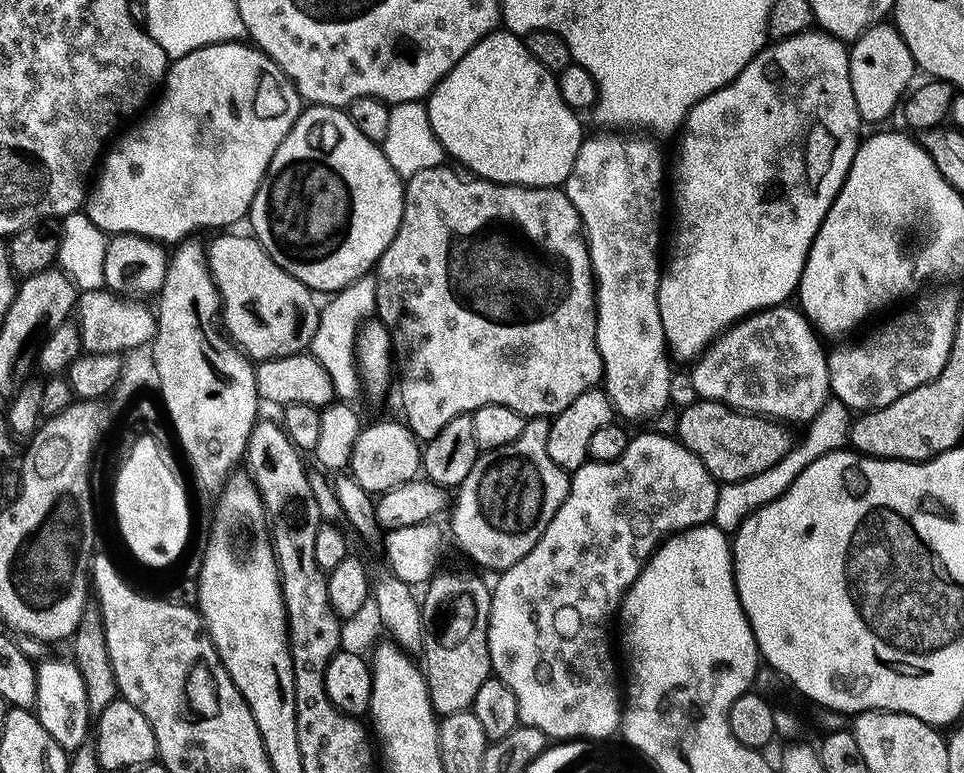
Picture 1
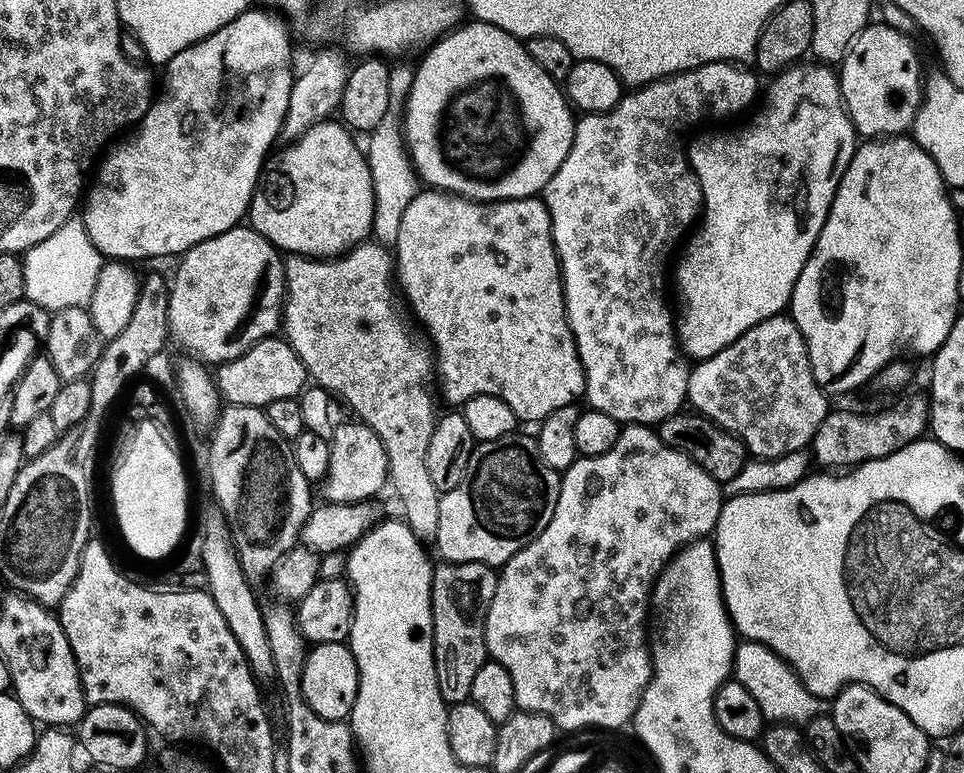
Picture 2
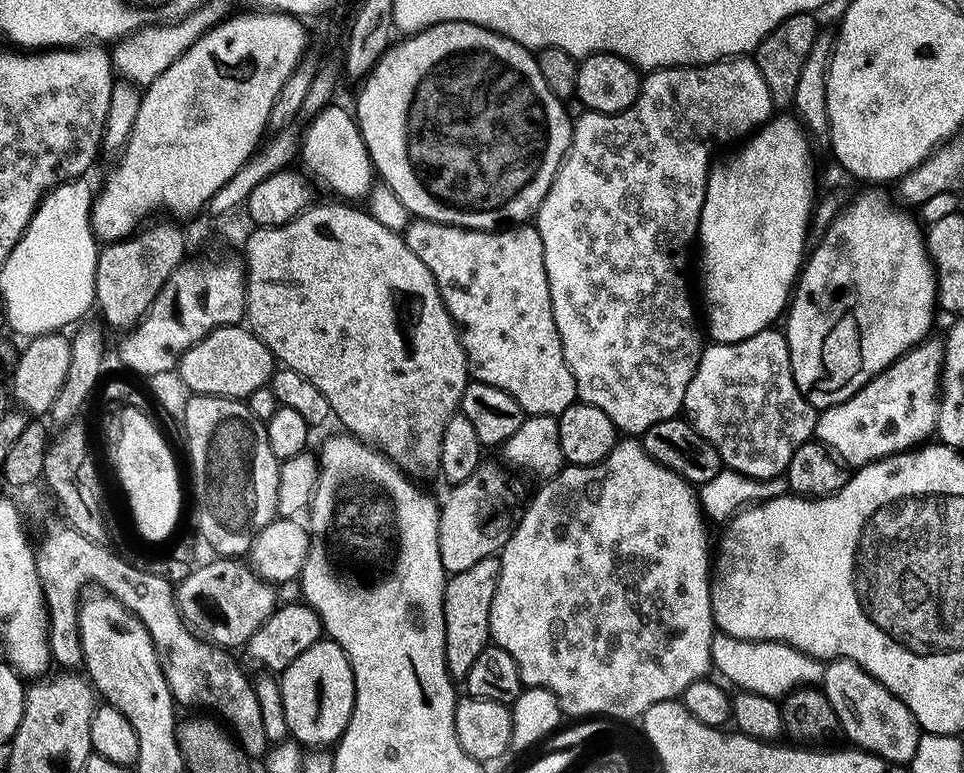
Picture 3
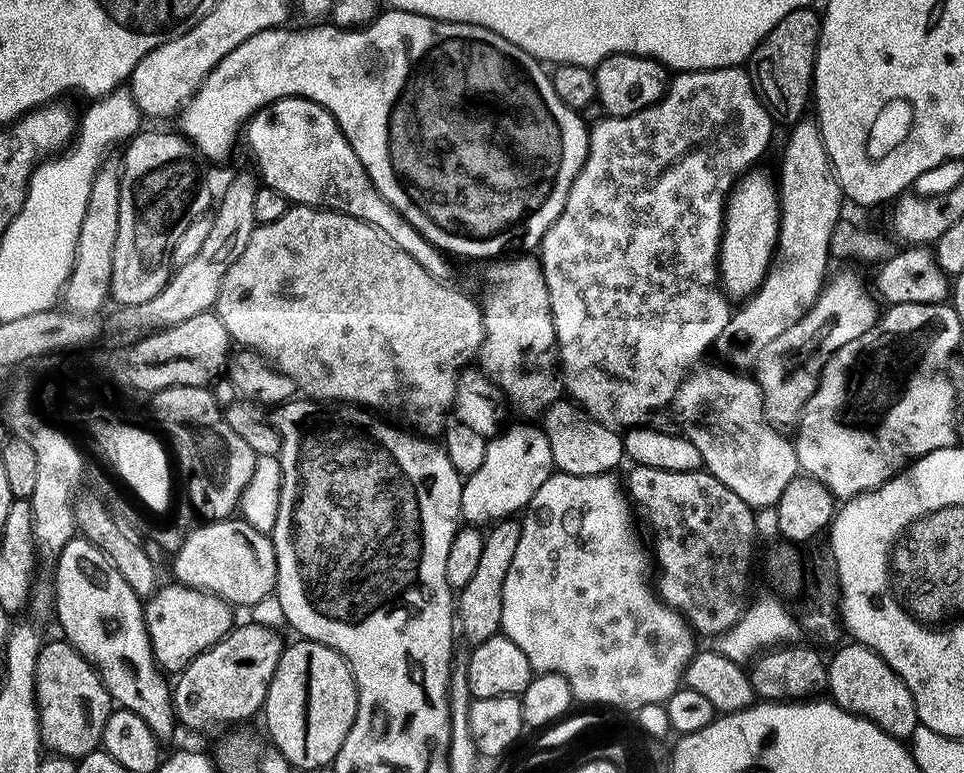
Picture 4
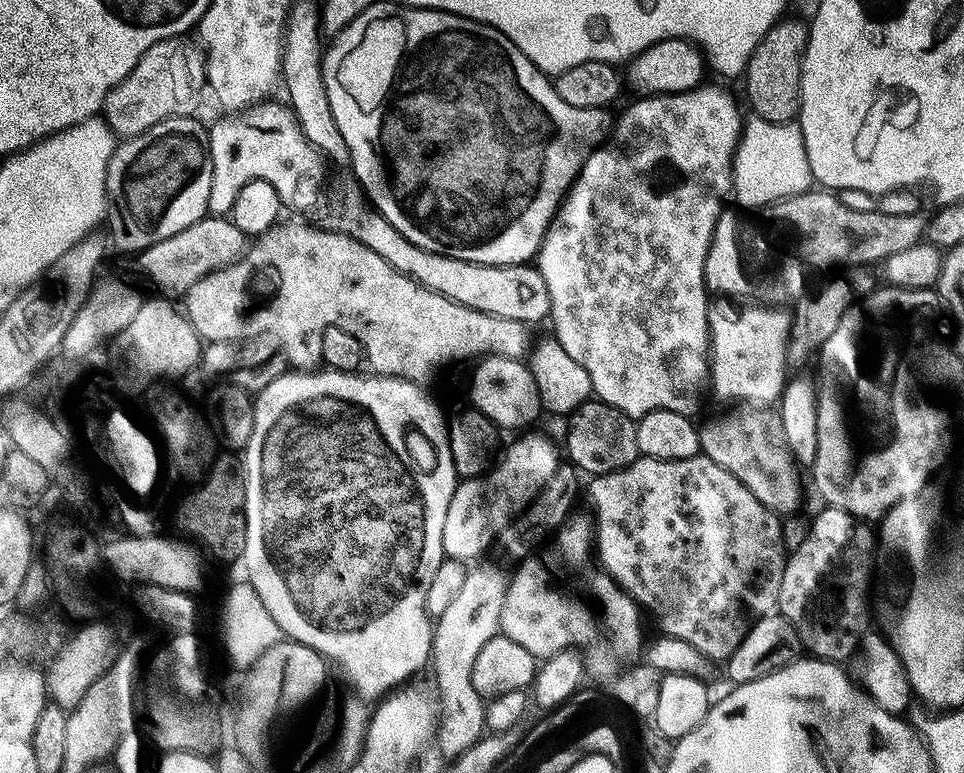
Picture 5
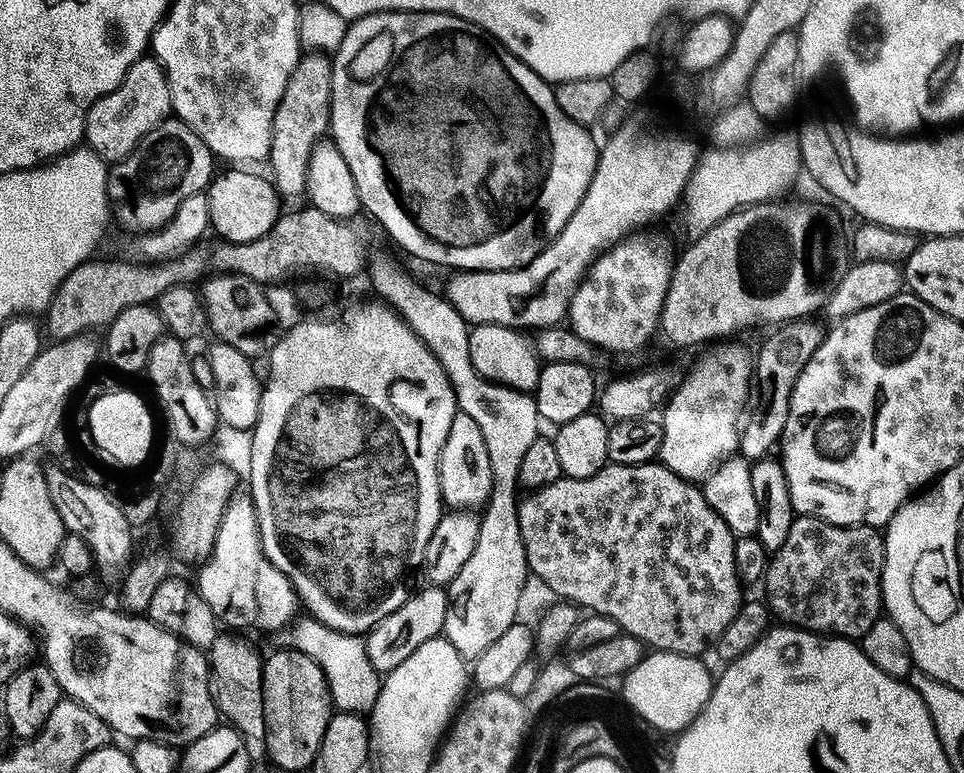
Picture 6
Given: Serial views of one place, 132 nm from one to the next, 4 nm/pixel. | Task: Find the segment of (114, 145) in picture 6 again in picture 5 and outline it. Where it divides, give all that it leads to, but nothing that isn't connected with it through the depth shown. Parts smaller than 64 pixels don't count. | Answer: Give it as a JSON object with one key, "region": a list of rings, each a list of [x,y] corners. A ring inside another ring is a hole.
{"region":[[[173,38],[160,40],[154,46],[150,46],[150,50],[142,54],[134,70],[130,70],[128,77],[117,88],[110,89],[108,96],[104,99],[102,119],[117,137],[137,136],[163,120],[169,120],[175,116],[192,116],[195,113],[195,108],[200,104],[200,90],[202,92],[206,86],[204,62],[197,53],[195,56],[191,46],[183,44],[184,42],[183,39]]]}

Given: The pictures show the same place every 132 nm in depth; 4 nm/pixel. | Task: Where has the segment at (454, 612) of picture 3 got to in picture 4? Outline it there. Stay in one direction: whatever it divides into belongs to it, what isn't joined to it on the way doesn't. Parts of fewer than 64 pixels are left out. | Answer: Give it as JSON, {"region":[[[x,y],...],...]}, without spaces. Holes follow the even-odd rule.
{"region":[[[516,518],[497,520],[483,533],[483,538],[482,558],[478,558],[478,566],[474,566],[474,574],[470,574],[470,582],[466,582],[466,586],[459,589],[458,599],[454,604],[459,635],[461,632],[472,646],[486,642],[486,638],[497,635],[501,631],[502,586],[506,582],[506,574],[510,571],[510,561],[514,559],[518,538],[522,538],[520,520]]]}

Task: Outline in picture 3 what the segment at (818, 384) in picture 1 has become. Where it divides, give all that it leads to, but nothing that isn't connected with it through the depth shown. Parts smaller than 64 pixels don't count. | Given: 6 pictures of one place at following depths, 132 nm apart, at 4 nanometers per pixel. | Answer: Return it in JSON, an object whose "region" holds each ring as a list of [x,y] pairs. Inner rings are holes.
{"region":[[[775,327],[763,328],[758,334],[746,338],[742,342],[734,342],[733,344],[709,343],[709,348],[707,345],[700,353],[700,361],[690,378],[690,386],[686,386],[686,394],[684,395],[683,411],[686,413],[687,419],[696,432],[702,434],[702,438],[706,438],[706,442],[710,442],[710,446],[714,446],[714,450],[718,450],[721,465],[724,468],[732,468],[735,472],[740,472],[742,475],[749,476],[755,480],[775,480],[783,477],[787,473],[790,458],[794,458],[794,450],[798,450],[798,446],[802,446],[807,440],[813,439],[816,431],[817,409],[813,408],[806,397],[799,392],[794,380],[794,371],[791,370],[787,338],[783,331],[776,331]]]}

